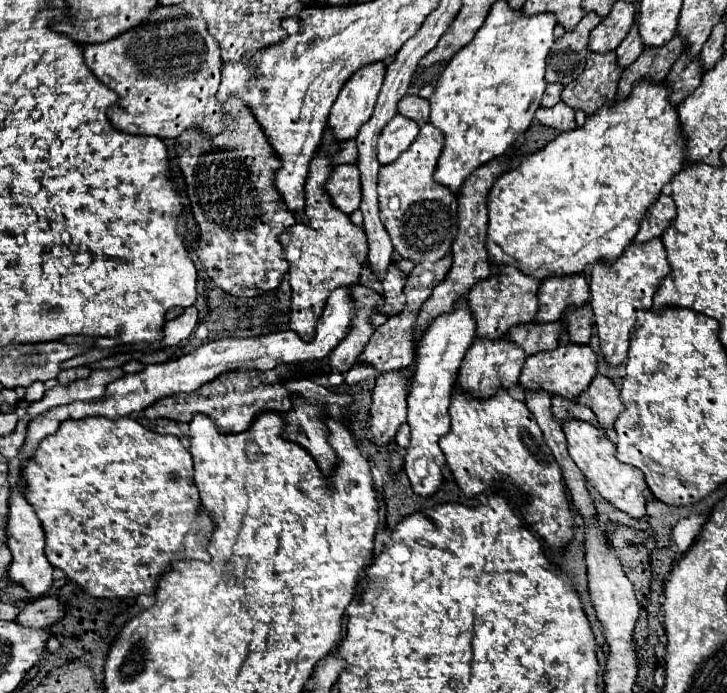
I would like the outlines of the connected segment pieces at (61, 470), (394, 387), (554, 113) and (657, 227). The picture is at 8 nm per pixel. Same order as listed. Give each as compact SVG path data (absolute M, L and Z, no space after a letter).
M132 418L68 420L68 422L60 424L56 434L46 436L40 442L34 460L32 458L28 460L22 474L26 474L24 476L26 498L34 506L34 510L40 518L40 524L44 528L44 534L46 534L46 558L48 558L48 562L52 566L60 568L62 572L66 572L66 576L72 582L76 582L78 586L82 586L90 596L96 596L96 598L134 598L138 594L154 594L158 576L162 576L166 570L170 570L170 566L176 560L208 560L210 558L210 554L206 552L206 546L208 546L210 534L214 530L214 518L200 504L198 490L192 482L192 458L178 436L160 436L160 434L144 428L142 424L138 424Z
M408 368L382 372L376 378L372 390L368 440L386 444L396 436L400 424L406 422L406 384Z
M558 102L558 106L540 106L536 110L536 116L534 116L538 122L542 122L544 126L550 126L550 128L558 128L558 130L572 130L576 128L576 122L574 122L574 110L570 106L566 106L566 102Z
M660 194L658 200L646 212L646 218L640 222L640 230L638 230L634 240L640 244L640 242L646 242L646 240L660 236L670 226L674 216L676 216L674 200L666 194Z

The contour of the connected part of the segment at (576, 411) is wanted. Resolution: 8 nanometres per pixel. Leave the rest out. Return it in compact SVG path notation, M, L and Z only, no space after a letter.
M558 394L552 396L552 414L554 414L556 420L560 420L560 422L564 422L564 420L568 420L568 418L580 418L580 420L592 422L596 428L600 428L598 422L596 422L596 416L592 414L590 408L584 408L584 406L580 406L578 402L568 400L568 398L562 398L562 396L558 396Z

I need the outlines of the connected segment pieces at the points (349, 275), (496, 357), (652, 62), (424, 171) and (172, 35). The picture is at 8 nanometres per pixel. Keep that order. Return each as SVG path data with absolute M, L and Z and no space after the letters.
M326 126L322 144L310 162L310 174L306 182L304 216L308 218L308 224L298 220L280 238L280 242L286 248L286 262L290 266L288 280L292 286L292 306L290 306L288 326L304 340L310 340L314 336L316 320L322 314L326 298L332 294L332 290L358 282L362 272L362 262L366 260L368 254L368 242L362 226L352 224L350 216L338 210L332 204L328 192L324 190L324 184L328 182L334 170L334 156L340 152L340 144L342 142L334 138L332 128Z
M476 338L462 360L458 384L474 398L492 396L494 390L498 390L498 386L508 388L518 382L520 370L524 366L524 358L526 358L524 350L514 346L514 342L510 342L508 338L498 338L498 342L494 342L494 338Z
M676 34L670 42L666 42L666 46L644 48L642 54L628 68L624 68L618 84L618 96L620 98L628 96L632 84L638 82L640 78L654 78L656 82L666 78L668 70L682 54L682 48L684 48L684 42L680 34Z
M426 122L420 128L420 134L412 142L412 146L402 152L396 162L392 162L390 166L382 166L378 176L378 202L382 224L392 238L394 250L414 264L440 260L450 250L452 240L456 238L456 194L434 180L434 168L442 146L444 134L434 128L434 124Z
M158 6L148 20L130 32L104 44L86 44L84 62L102 84L118 94L118 104L108 110L110 122L118 130L126 134L178 138L188 128L200 128L208 136L216 136L228 124L228 114L216 98L222 70L218 44L210 38L204 22L184 18L184 14L172 16L170 10L178 10L178 6Z

